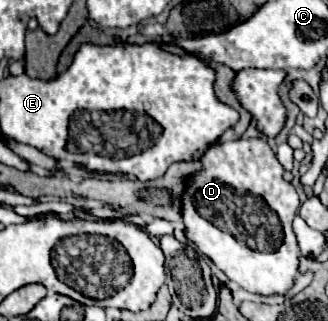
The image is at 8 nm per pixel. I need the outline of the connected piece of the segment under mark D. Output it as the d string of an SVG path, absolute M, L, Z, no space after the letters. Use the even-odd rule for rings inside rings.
M238 138L238 140L232 140L232 142L216 142L212 144L206 154L200 158L200 162L204 164L204 168L200 168L198 172L190 174L184 182L184 194L182 194L182 220L184 220L184 234L186 238L198 248L198 252L202 252L204 256L208 256L226 276L229 281L226 286L230 286L232 290L236 290L236 294L231 291L233 301L236 304L240 304L243 301L256 302L256 294L284 294L290 286L292 286L292 280L294 280L294 274L298 270L298 256L300 256L300 250L298 250L298 244L296 244L296 238L294 238L294 232L292 232L292 218L294 214L298 212L300 208L300 200L298 200L298 192L292 184L288 184L282 176L284 176L284 168L282 164L276 160L276 154L272 152L272 148L268 146L268 142L264 138ZM254 294L254 300L249 299L250 295Z

